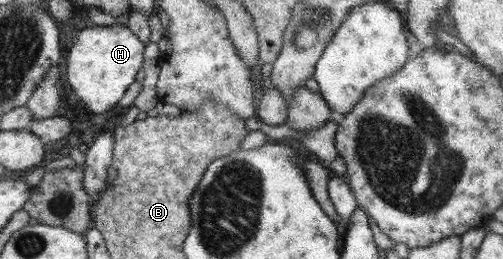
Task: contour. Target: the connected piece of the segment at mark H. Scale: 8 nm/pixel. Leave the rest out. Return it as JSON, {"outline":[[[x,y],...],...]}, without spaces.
{"outline":[[[120,23],[81,29],[81,32],[74,36],[74,42],[67,54],[67,84],[89,108],[89,112],[107,113],[123,98],[129,85],[136,81],[135,75],[144,62],[144,48],[145,44]]]}

